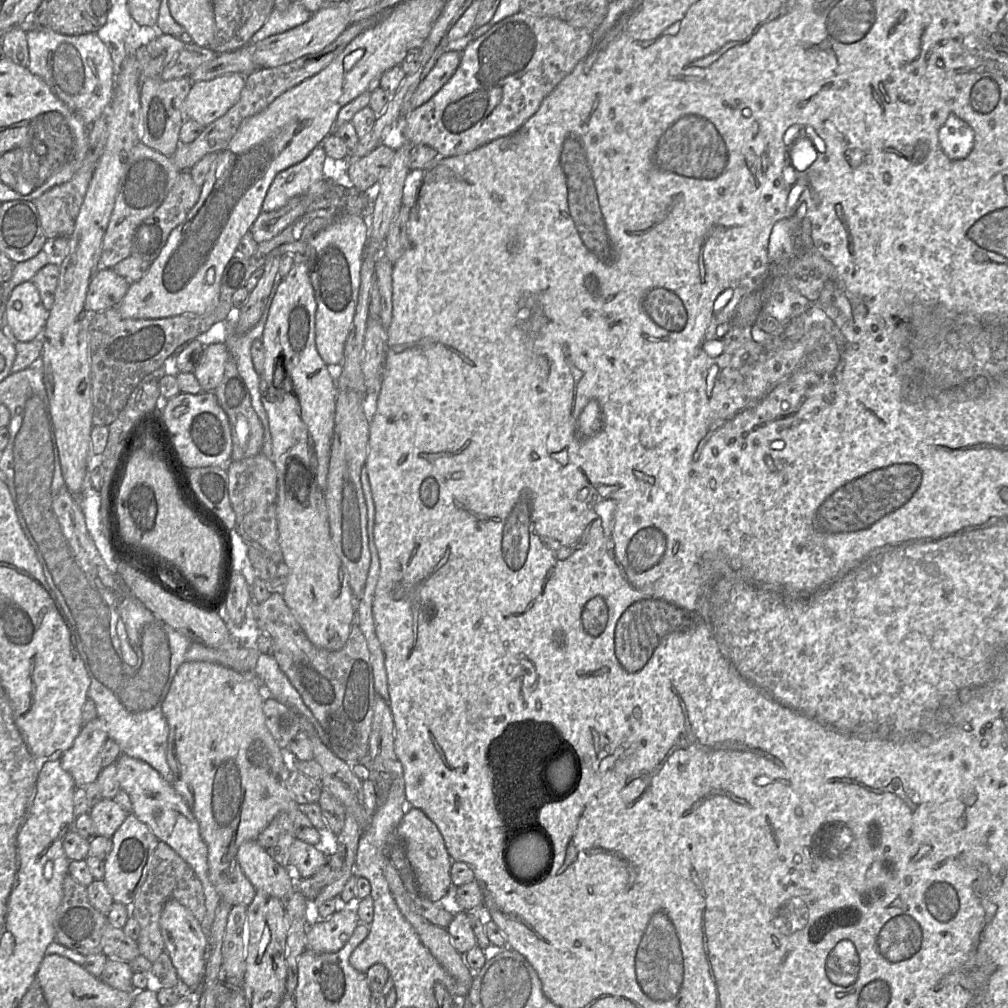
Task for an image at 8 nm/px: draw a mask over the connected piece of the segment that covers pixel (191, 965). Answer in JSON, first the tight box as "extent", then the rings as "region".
{"extent":[159,900,207,991],"region":[[[176,900],[167,901],[161,911],[159,926],[170,959],[182,983],[190,991],[199,991],[205,972],[205,951],[207,936],[201,923],[193,914]]]}

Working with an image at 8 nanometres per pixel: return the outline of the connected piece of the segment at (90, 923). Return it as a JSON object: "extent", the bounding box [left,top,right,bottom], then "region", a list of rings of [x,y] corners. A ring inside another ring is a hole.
{"extent":[54,873,107,956],"region":[[[69,873],[62,883],[63,897],[54,919],[55,942],[84,956],[101,953],[101,937],[107,916],[97,911],[89,902],[86,887],[79,884]]]}

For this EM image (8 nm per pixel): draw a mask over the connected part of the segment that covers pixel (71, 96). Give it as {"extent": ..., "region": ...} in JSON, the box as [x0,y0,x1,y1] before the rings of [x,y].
{"extent":[26,26,115,127],"region":[[[26,26],[29,51],[28,70],[40,77],[52,92],[64,102],[90,127],[102,114],[107,113],[112,101],[115,86],[114,62],[106,45],[98,38],[97,33],[83,35],[62,35],[47,29]]]}

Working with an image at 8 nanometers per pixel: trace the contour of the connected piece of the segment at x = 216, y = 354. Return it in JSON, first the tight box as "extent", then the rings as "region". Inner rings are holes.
{"extent":[193,343,230,392],"region":[[[226,343],[204,346],[202,356],[193,372],[200,383],[202,392],[214,391],[220,384],[229,357],[230,352]]]}

